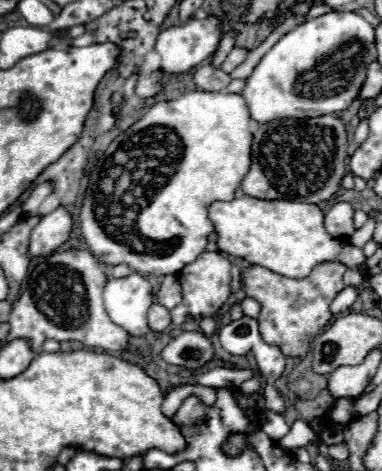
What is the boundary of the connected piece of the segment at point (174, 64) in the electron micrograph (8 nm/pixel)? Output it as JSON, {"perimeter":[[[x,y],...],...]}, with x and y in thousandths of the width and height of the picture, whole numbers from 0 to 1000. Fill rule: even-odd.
{"perimeter":[[[560,34],[503,38],[471,55],[424,64],[408,89],[408,110],[424,119],[419,149],[435,157],[492,153],[503,140],[524,136],[534,123],[560,115],[560,106],[571,102],[571,85],[576,85],[576,42],[565,42]]]}

